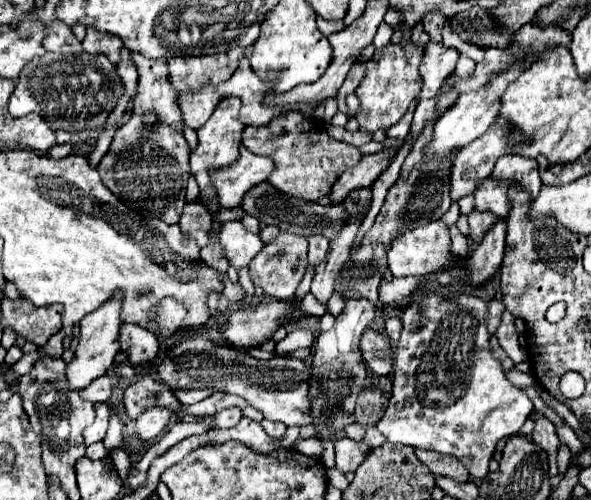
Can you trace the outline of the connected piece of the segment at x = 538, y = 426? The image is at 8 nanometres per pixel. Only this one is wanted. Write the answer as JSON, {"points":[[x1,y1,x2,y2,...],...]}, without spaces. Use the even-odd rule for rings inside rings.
{"points":[[533,411,531,415,537,417,537,423,535,423,535,429,533,429,533,439,547,451,549,473,553,477,553,475,557,475,557,447,559,447,559,437,555,433,555,425,537,411]]}

